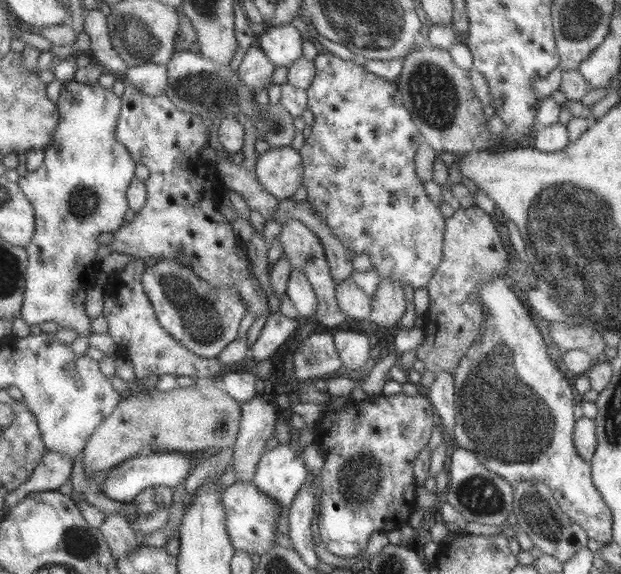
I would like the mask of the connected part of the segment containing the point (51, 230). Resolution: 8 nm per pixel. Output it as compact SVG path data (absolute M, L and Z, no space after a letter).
M74 79L63 84L60 95L60 128L52 146L44 151L45 163L35 172L29 172L19 180L22 189L35 205L38 226L35 239L28 246L30 269L26 272L26 298L21 317L32 324L44 324L54 320L60 327L74 328L78 337L92 336L93 320L86 312L86 300L90 290L90 268L100 264L101 236L107 232L123 230L127 223L131 202L128 194L136 180L136 161L132 151L120 143L119 126L125 102L114 89L101 84L86 84Z

